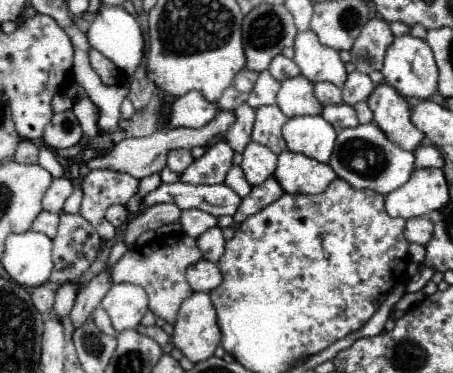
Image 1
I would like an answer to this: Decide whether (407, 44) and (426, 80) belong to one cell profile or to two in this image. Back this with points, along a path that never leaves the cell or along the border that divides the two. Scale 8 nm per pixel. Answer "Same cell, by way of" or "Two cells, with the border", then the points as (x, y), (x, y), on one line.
Same cell, by way of (401, 64), (409, 80), (426, 82)

